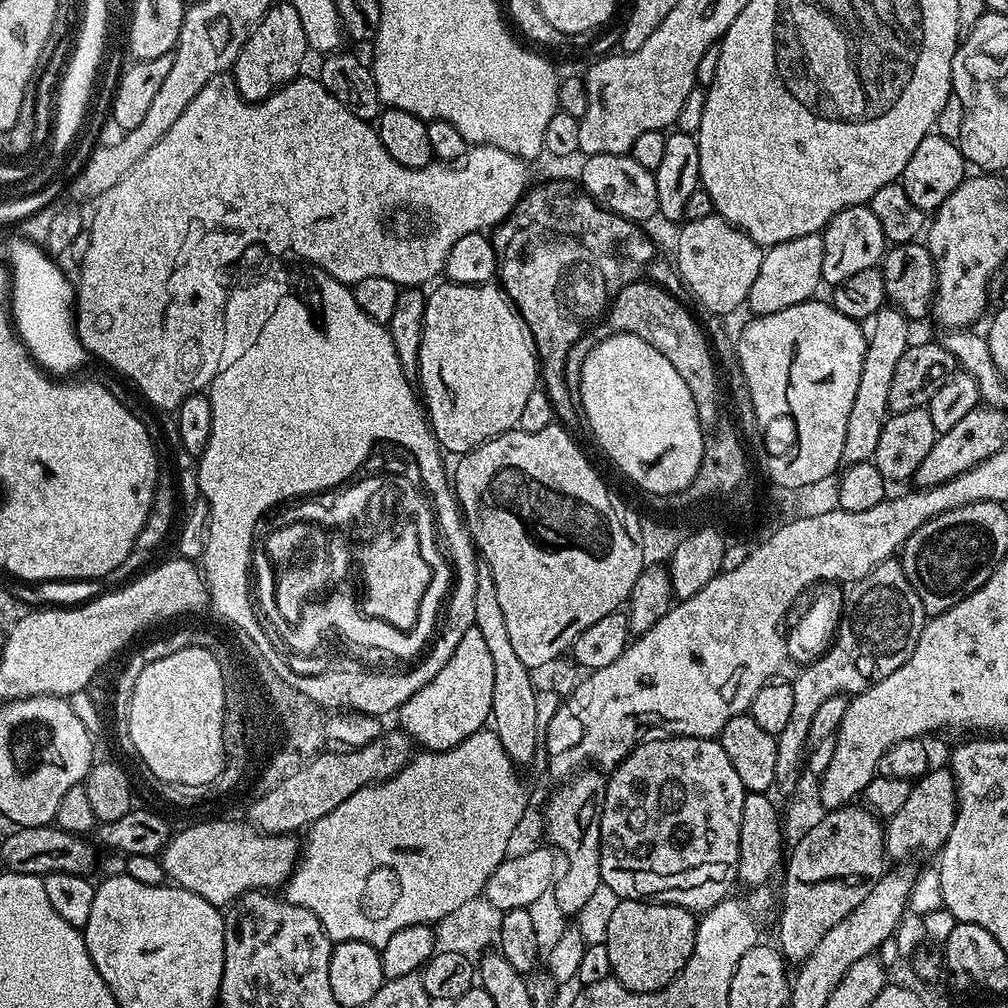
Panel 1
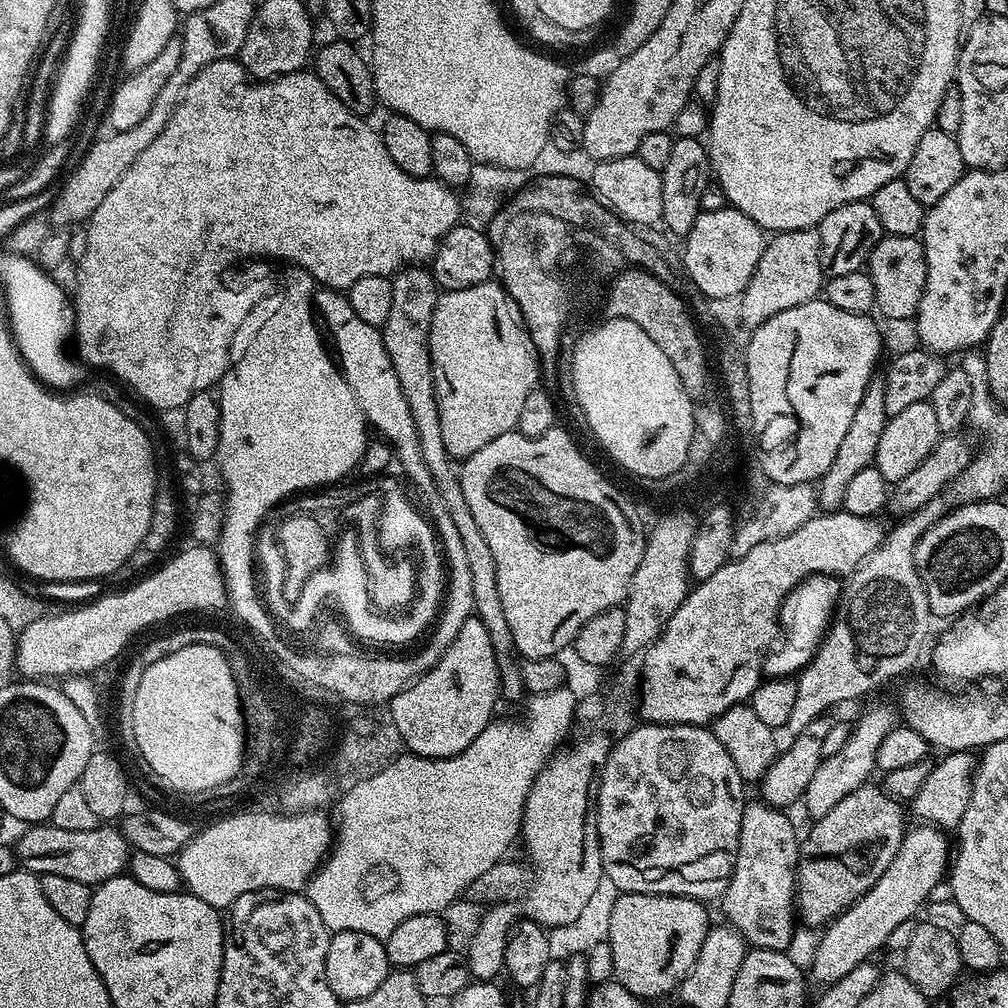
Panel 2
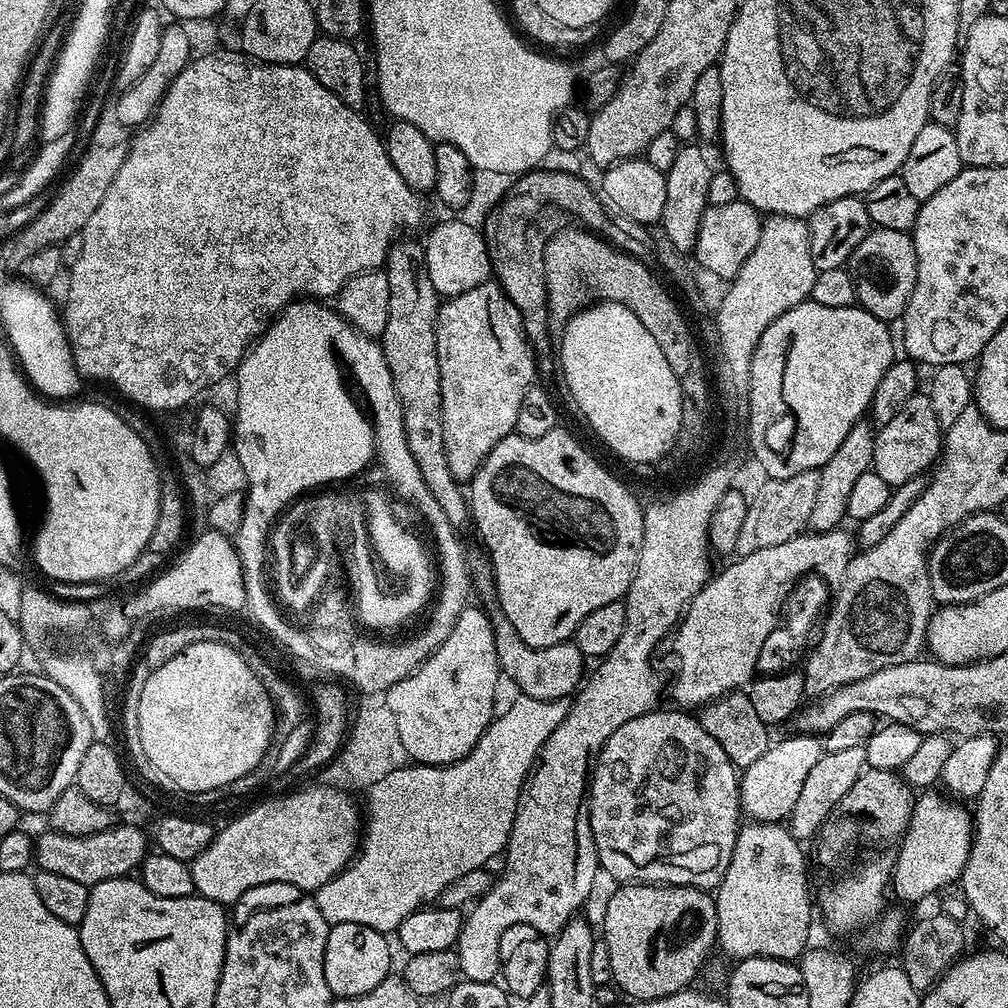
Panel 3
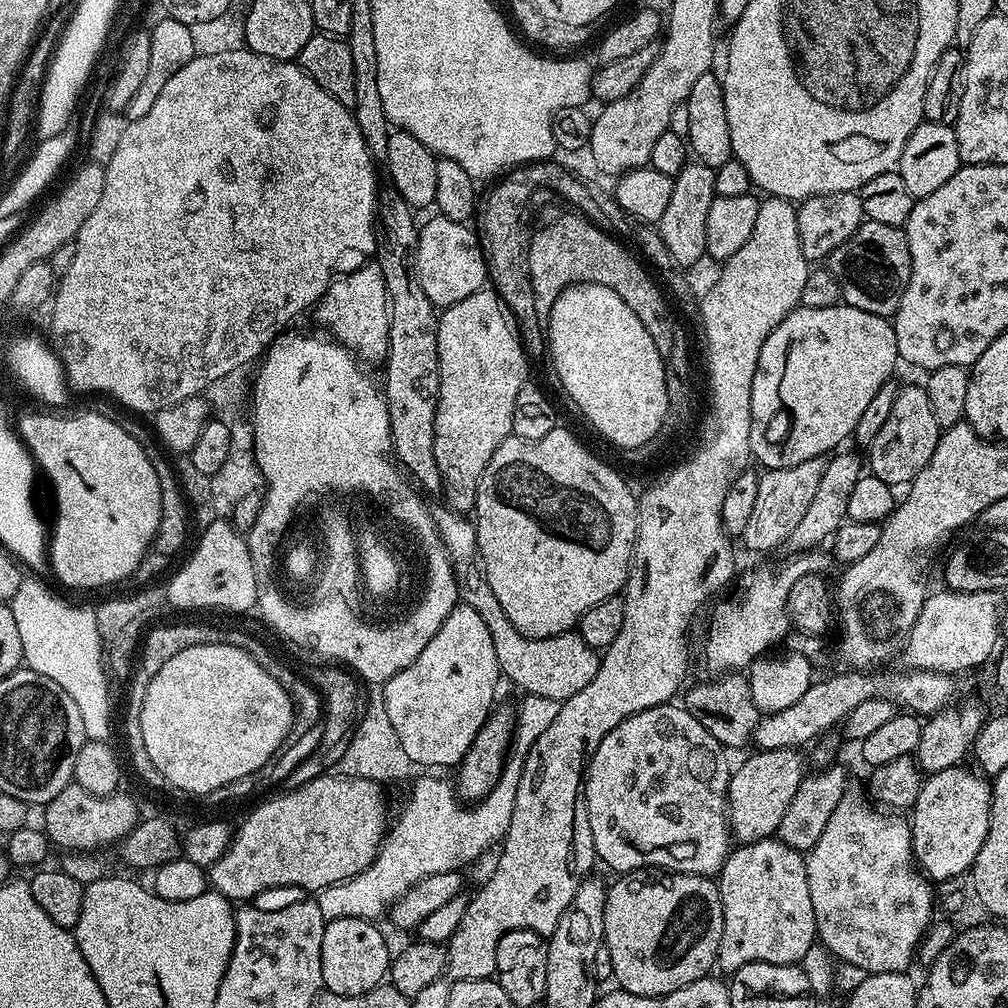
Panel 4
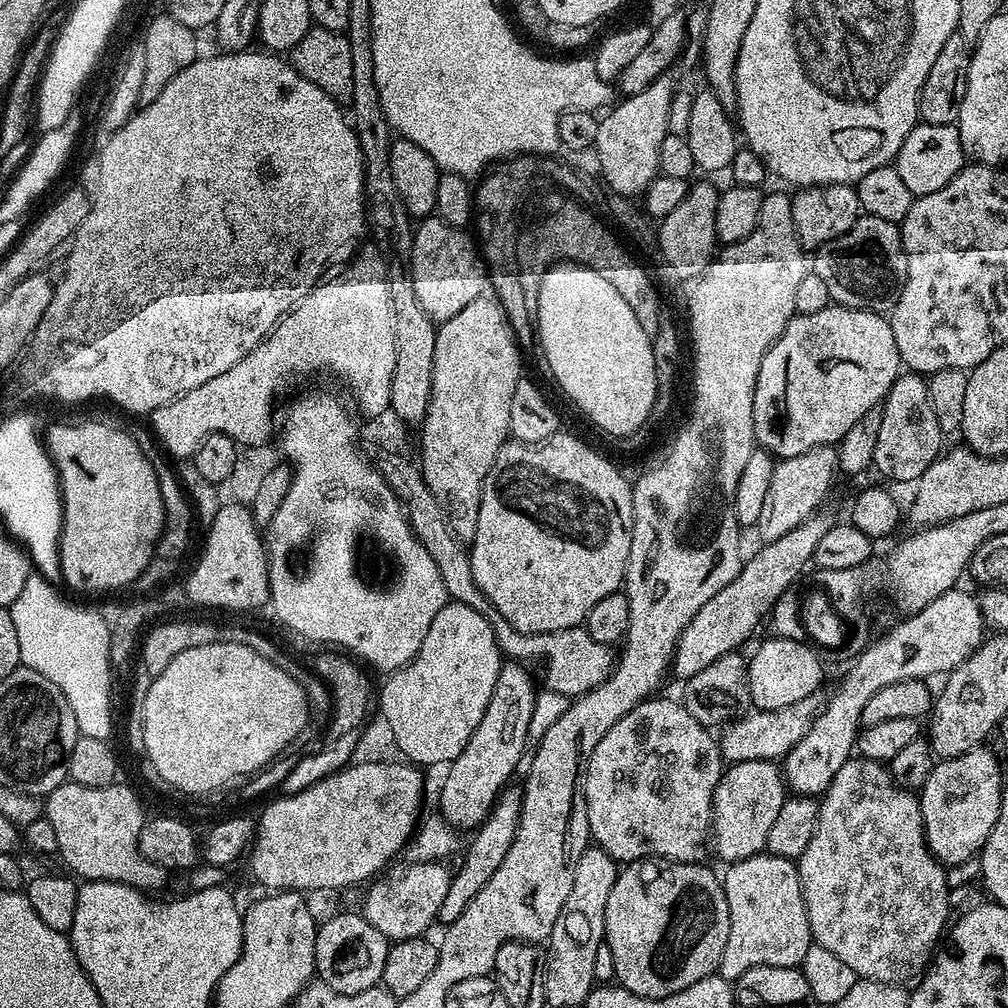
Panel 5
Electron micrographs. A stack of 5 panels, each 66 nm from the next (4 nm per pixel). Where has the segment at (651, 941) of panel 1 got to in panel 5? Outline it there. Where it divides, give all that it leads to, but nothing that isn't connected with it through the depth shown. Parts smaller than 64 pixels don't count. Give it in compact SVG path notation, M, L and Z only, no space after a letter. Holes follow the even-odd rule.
M649 858L646 860L629 860L619 869L610 898L607 899L605 912L605 928L603 943L610 946L610 954L614 954L615 979L619 987L630 990L642 998L657 1000L670 994L678 994L678 990L686 990L686 986L694 986L702 978L713 975L722 962L722 950L726 950L726 938L730 938L730 910L726 906L726 894L719 875L716 876L707 868L704 862L685 862L682 860L661 860Z

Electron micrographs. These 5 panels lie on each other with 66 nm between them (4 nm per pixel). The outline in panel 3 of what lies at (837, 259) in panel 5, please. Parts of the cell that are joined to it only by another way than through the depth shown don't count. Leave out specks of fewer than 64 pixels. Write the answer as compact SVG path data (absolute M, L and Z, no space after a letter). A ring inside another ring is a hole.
M873 227L866 238L854 246L846 267L852 274L856 287L856 304L859 307L885 322L899 321L903 317L910 302L910 294L914 294L914 282L918 278L918 262L909 233Z

